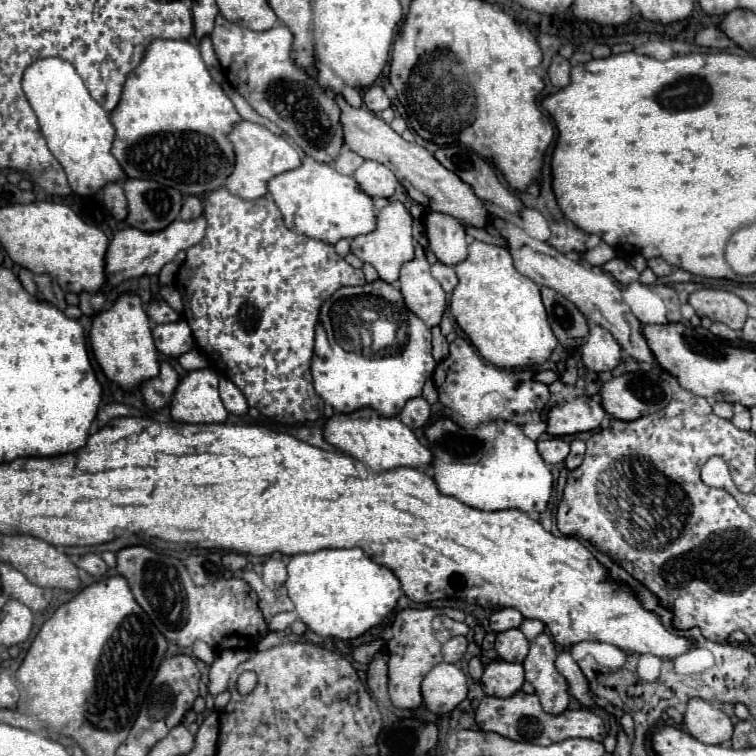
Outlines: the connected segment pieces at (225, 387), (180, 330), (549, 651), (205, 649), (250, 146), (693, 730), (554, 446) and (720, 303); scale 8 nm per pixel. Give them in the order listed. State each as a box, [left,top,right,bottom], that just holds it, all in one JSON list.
[[220,376,249,416],[152,320,194,356],[522,634,570,714],[192,642,214,666],[226,120,302,200],[684,698,734,744],[538,437,570,464],[688,288,746,330]]

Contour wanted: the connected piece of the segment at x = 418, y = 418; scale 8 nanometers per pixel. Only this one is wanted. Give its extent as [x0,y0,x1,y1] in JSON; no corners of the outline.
[400,396,431,428]

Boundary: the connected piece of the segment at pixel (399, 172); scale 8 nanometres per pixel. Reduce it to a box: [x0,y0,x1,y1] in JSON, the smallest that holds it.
[336,94,488,228]

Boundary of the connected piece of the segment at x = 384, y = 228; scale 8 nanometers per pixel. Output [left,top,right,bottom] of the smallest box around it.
[350,202,414,282]

